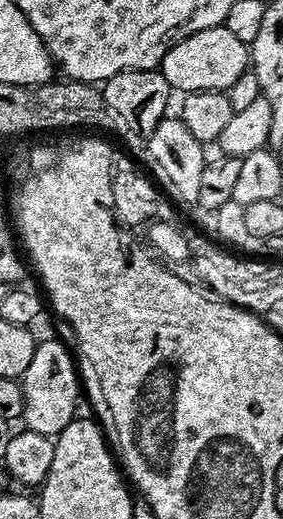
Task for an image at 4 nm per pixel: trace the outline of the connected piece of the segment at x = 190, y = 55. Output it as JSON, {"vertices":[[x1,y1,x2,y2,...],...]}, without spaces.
{"vertices":[[226,24,218,25,205,31,197,31,197,35,189,35,189,39,181,39,165,55,161,72,171,84,172,90,180,94,200,93,201,91,228,91,237,79,249,69,248,42,237,39]]}

